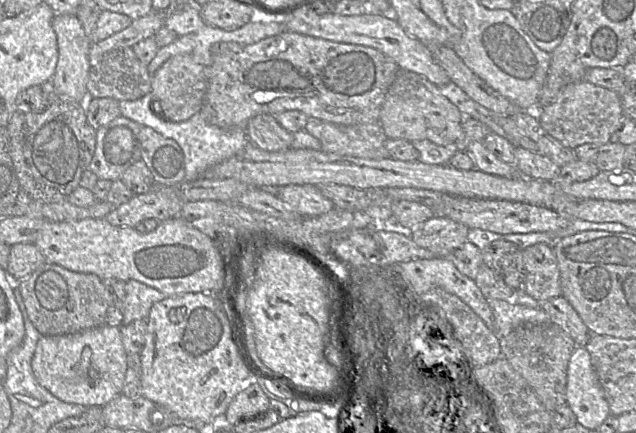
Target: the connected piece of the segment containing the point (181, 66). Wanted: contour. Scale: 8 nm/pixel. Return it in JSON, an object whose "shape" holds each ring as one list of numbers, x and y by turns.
{"shape":[[186,54,168,59,153,75,150,93,159,104,160,115,171,122,188,120,200,112,207,90,205,67]]}

